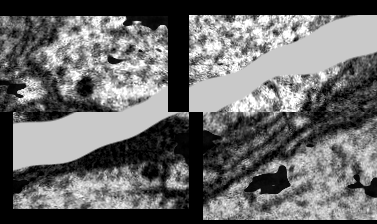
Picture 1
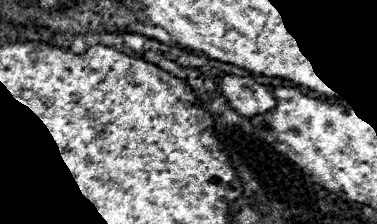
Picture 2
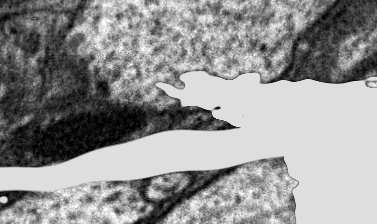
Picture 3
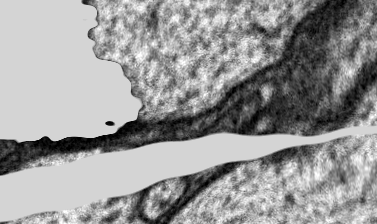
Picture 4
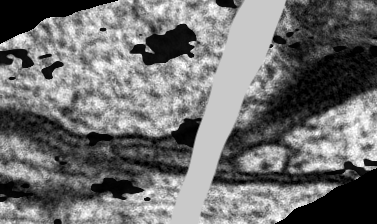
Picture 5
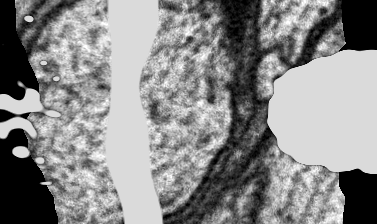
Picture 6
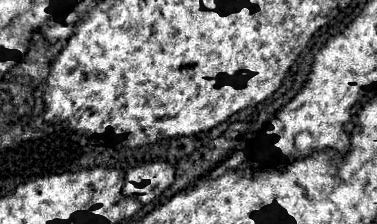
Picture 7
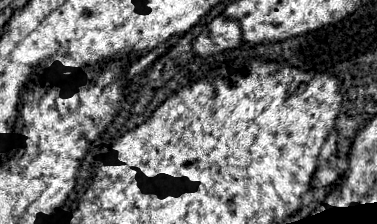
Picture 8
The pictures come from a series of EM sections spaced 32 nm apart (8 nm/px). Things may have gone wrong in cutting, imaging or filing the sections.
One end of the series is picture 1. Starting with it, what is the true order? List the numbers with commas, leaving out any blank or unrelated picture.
1, 2, 3, 4, 5, 6, 7, 8

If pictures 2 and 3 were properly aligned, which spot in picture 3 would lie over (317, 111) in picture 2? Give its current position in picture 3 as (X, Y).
(121, 222)

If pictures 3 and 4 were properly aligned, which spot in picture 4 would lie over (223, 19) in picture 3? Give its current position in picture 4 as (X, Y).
(222, 4)

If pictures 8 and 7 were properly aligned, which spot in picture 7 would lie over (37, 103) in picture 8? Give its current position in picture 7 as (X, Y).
(331, 143)

